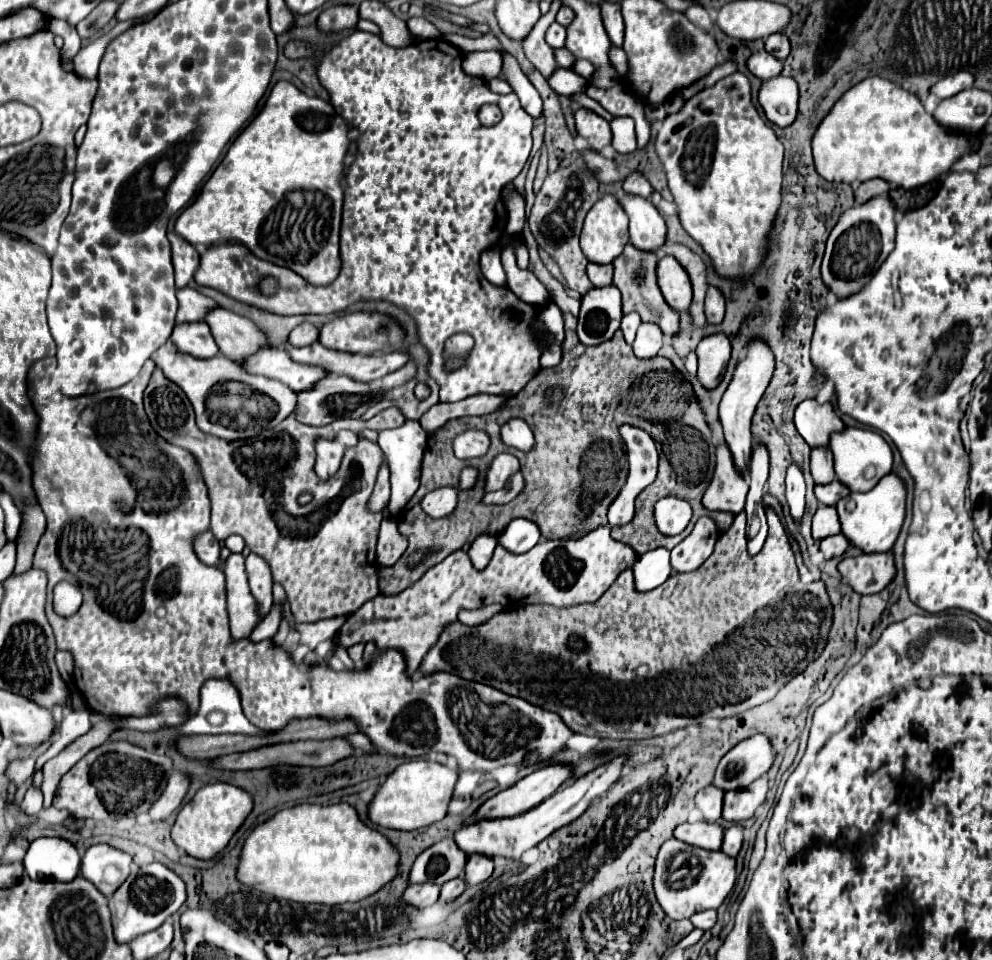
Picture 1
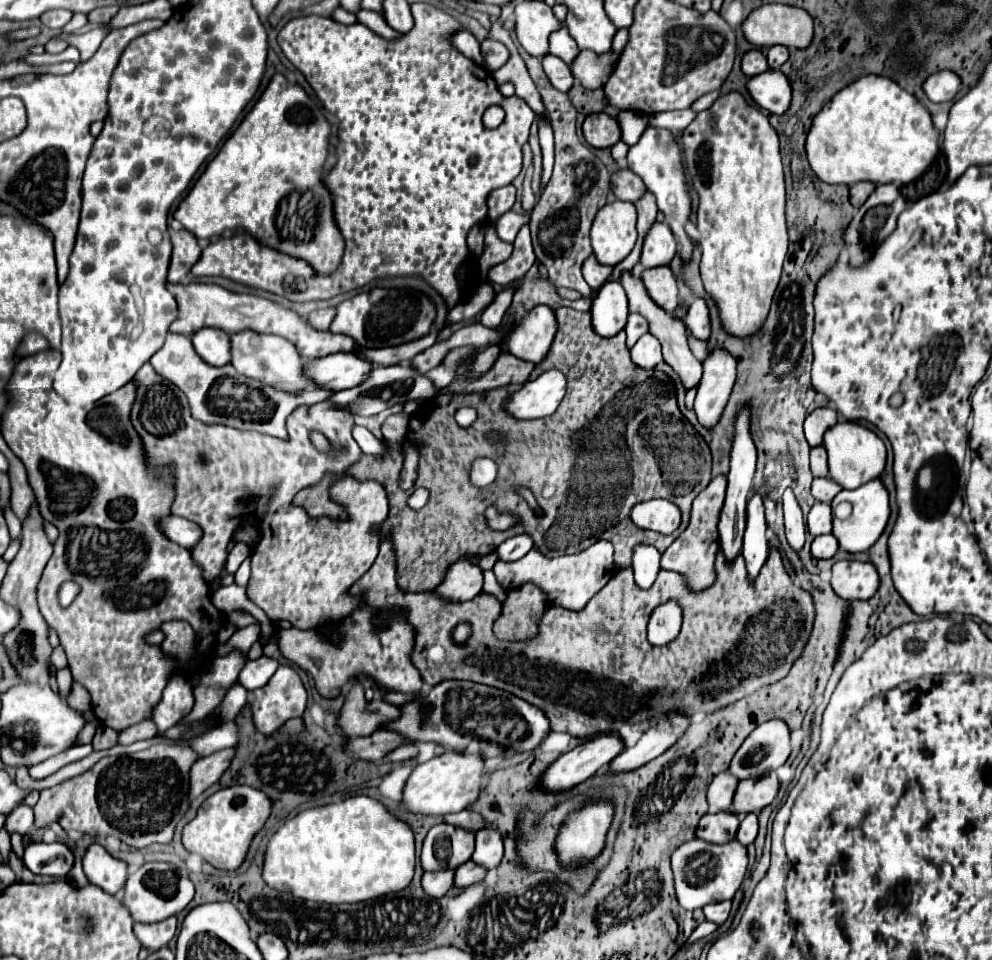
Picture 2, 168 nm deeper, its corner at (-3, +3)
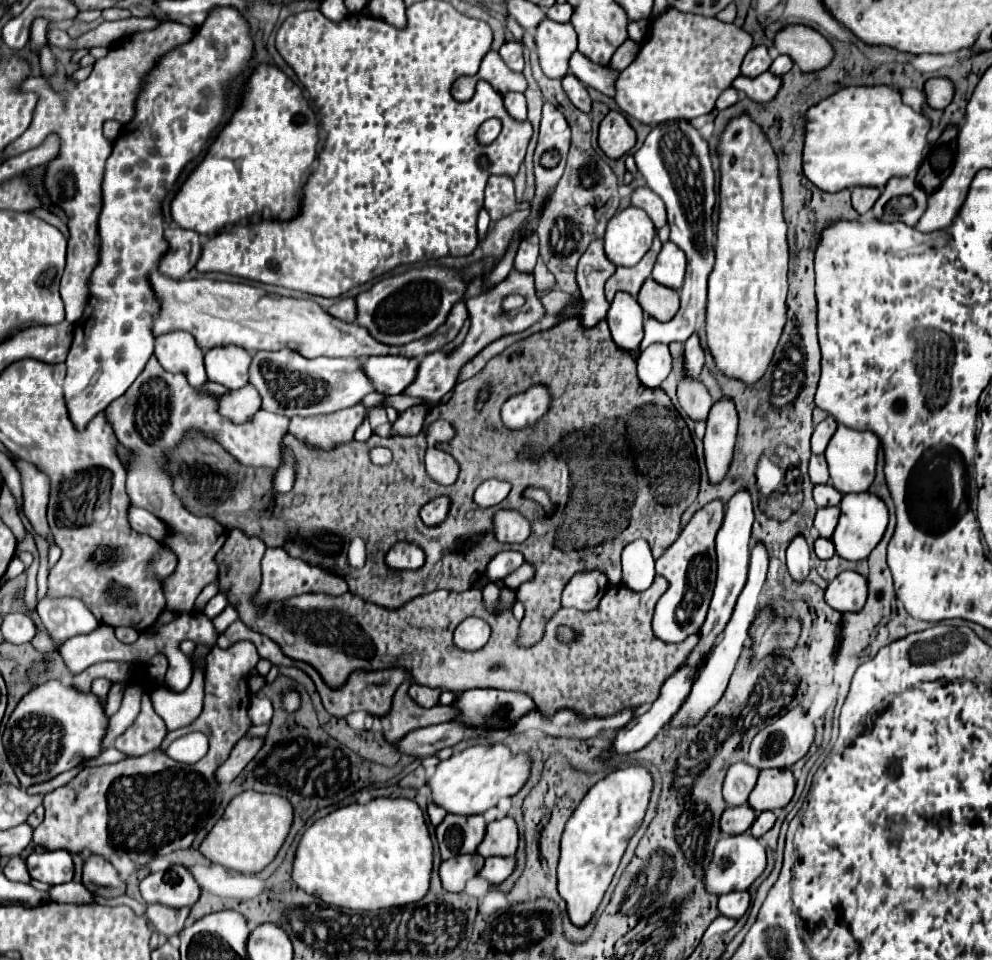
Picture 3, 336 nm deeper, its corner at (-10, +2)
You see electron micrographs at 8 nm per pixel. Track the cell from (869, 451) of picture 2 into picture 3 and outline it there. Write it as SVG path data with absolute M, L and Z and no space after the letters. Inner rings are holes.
M839 424L837 432L833 434L827 450L825 450L825 458L829 464L829 474L831 474L831 484L841 492L841 494L849 494L849 492L865 492L869 490L869 486L875 480L875 468L877 468L877 452L879 452L879 438L871 432L859 432L859 430L851 430L843 424Z

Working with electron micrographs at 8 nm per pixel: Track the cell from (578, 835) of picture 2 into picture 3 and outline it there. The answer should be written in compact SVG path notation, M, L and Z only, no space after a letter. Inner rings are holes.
M641 766L621 768L599 780L579 802L565 824L561 838L561 858L557 866L559 894L567 902L567 912L573 924L583 926L597 910L629 838L637 832L653 788L651 774Z

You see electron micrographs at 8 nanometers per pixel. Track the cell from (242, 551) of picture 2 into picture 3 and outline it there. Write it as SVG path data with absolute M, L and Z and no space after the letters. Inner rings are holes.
M219 592L217 596L213 596L207 606L203 608L203 612L209 616L209 618L215 618L223 608L227 606L227 592Z

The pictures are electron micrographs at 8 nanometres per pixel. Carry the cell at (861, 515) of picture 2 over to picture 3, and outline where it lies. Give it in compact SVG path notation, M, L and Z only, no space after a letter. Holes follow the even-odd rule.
M859 492L859 494L845 494L839 508L841 508L841 518L839 518L839 524L831 536L837 554L845 560L867 558L871 554L871 550L883 538L883 532L887 528L889 510L887 510L885 502L873 492Z

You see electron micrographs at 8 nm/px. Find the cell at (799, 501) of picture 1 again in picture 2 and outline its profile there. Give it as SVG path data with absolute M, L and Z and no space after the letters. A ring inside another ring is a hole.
M786 489L782 495L782 503L784 503L784 529L786 529L786 541L790 545L790 549L794 549L796 553L804 547L804 535L806 535L806 525L802 519L802 511L798 501L794 499L792 489Z

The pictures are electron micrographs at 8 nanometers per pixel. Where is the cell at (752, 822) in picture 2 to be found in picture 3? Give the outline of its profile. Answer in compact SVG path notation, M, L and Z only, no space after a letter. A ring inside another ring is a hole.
M761 812L761 814L755 818L753 826L749 828L749 830L751 830L751 836L761 838L767 830L771 830L773 824L775 824L775 812Z

